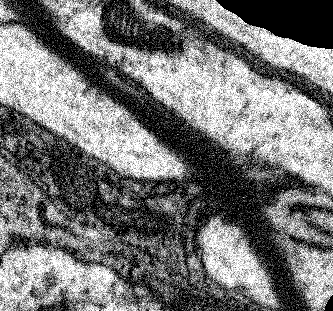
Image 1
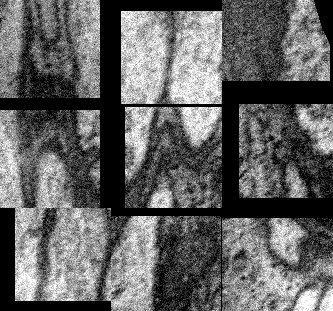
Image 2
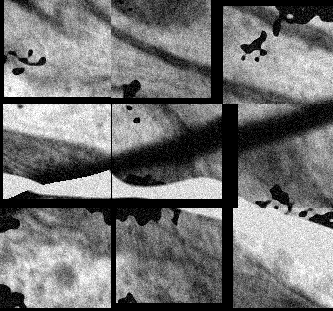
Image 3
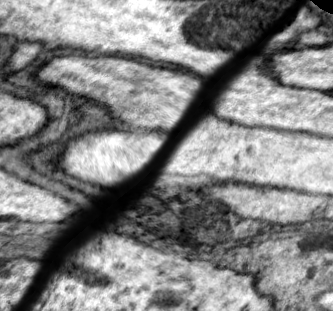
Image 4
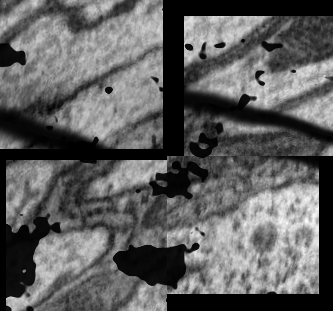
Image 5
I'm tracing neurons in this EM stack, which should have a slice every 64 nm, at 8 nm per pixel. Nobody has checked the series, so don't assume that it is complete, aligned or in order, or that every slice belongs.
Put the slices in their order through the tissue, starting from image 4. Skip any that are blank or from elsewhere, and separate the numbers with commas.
4, 5, 3, 1, 2

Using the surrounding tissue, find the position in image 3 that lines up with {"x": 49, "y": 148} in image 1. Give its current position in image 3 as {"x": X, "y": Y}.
{"x": 67, "y": 159}

